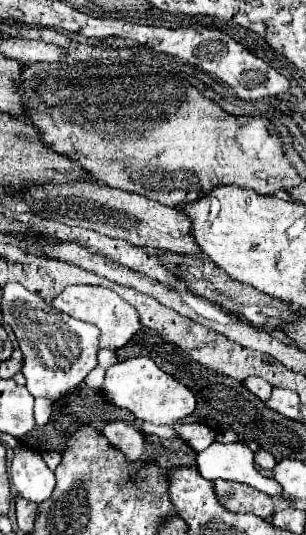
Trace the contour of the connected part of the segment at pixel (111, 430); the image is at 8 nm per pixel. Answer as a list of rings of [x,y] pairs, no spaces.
[[[110,421],[106,423],[102,433],[114,447],[118,447],[126,455],[126,459],[134,461],[142,455],[142,433],[134,425],[128,425],[124,421]]]

